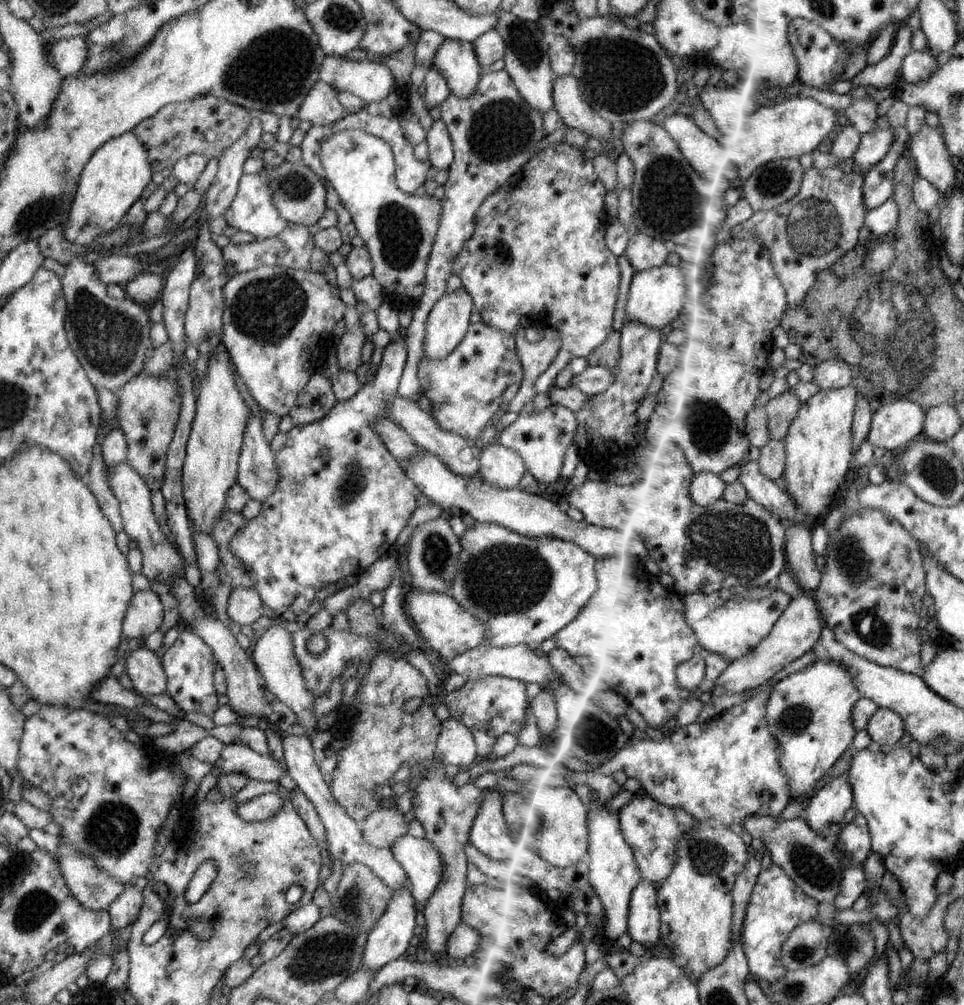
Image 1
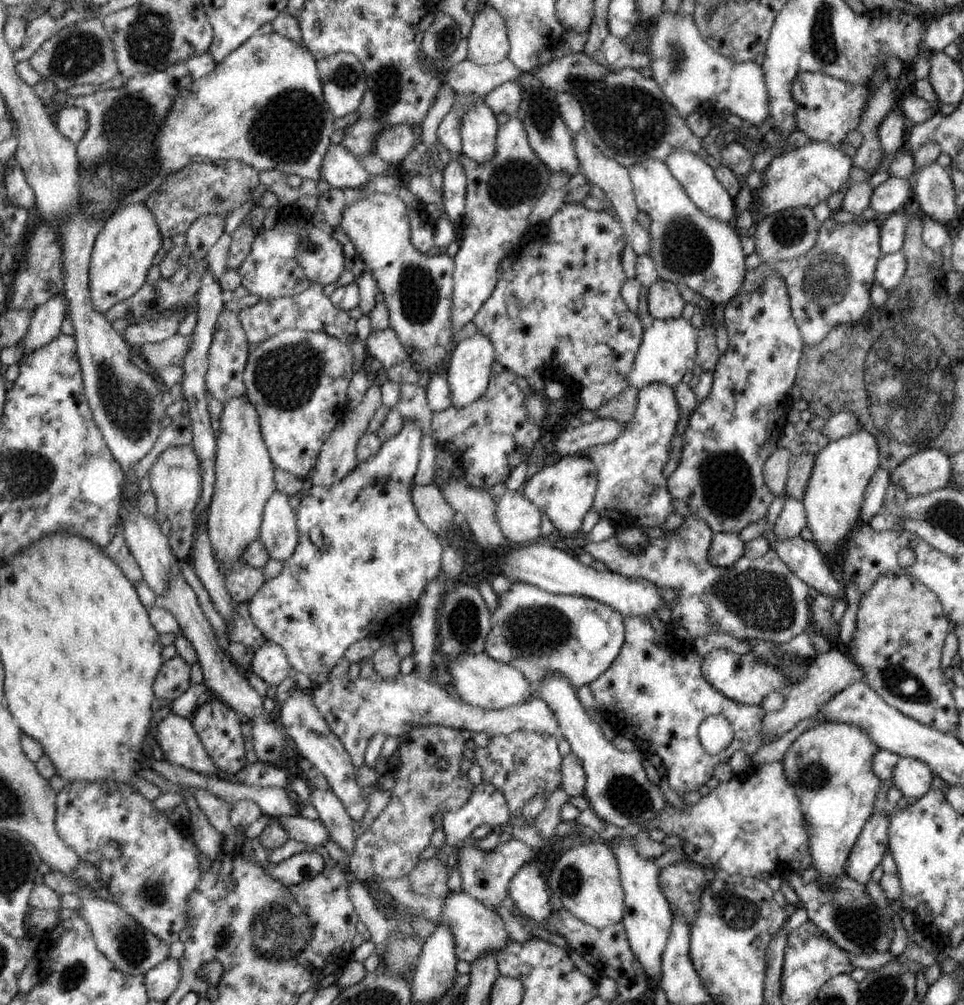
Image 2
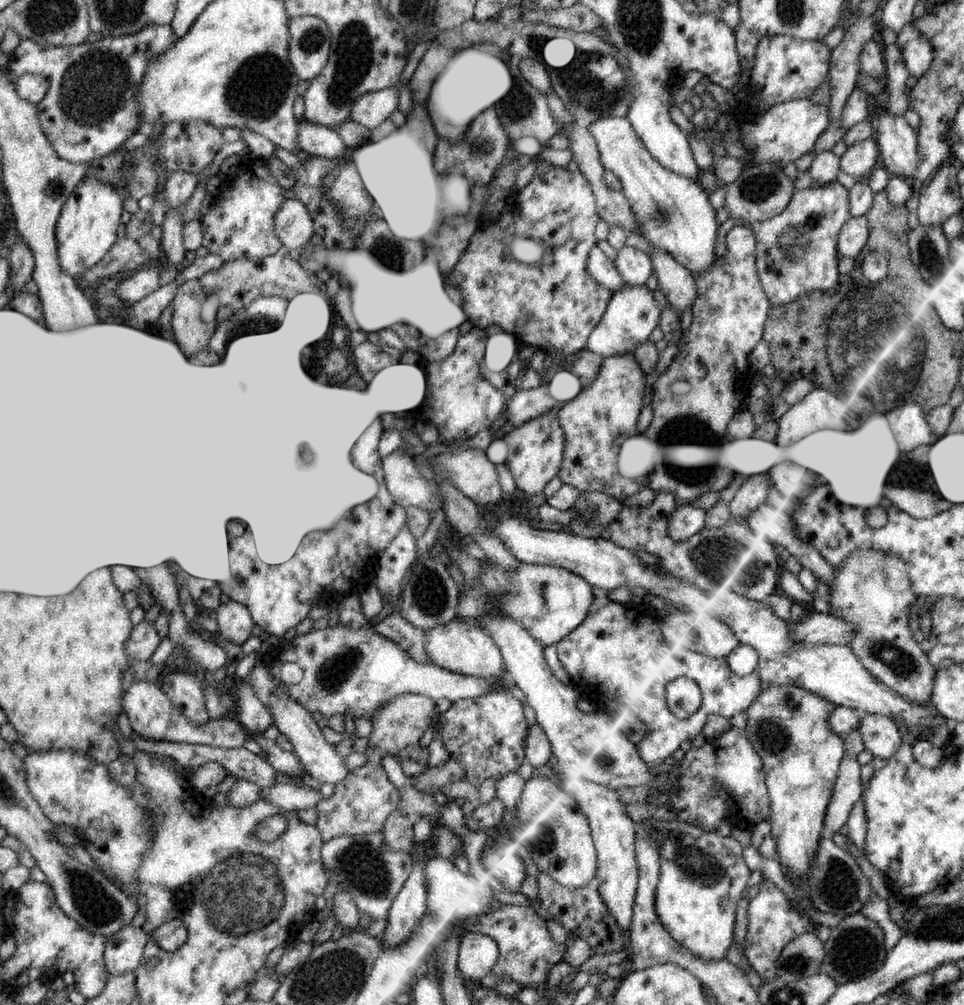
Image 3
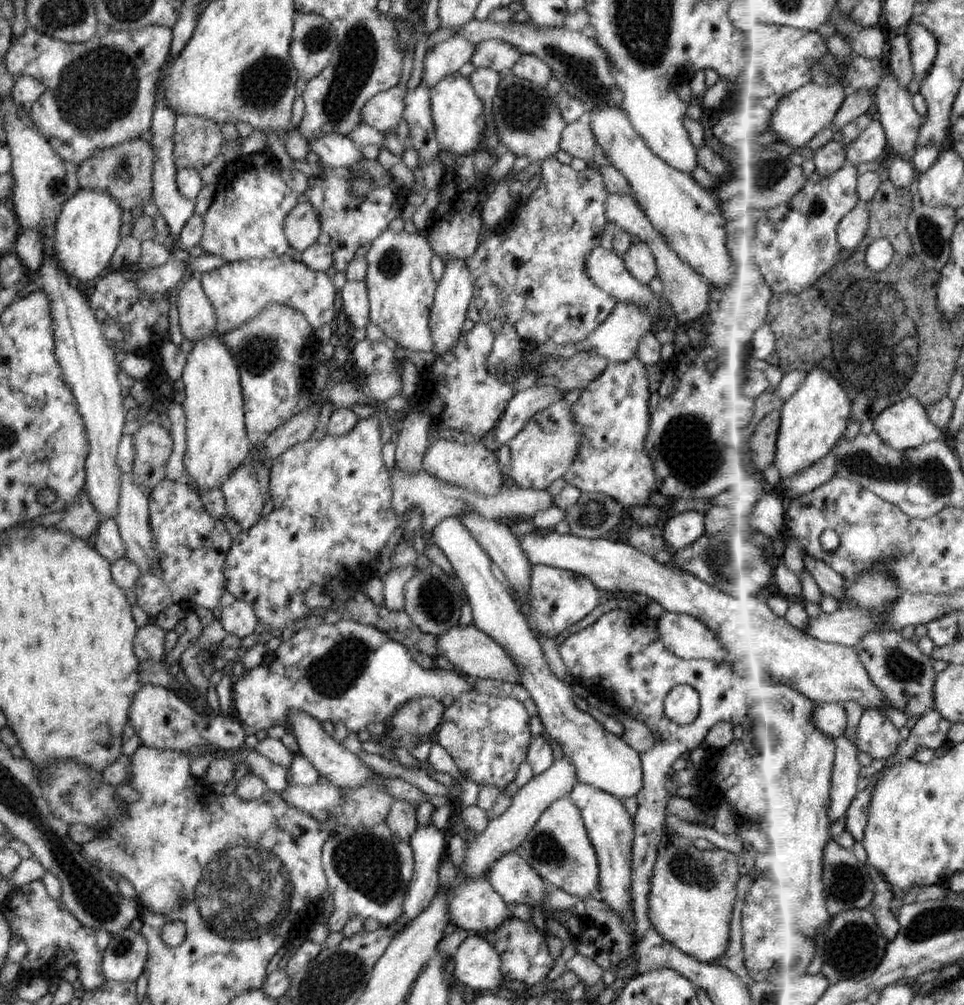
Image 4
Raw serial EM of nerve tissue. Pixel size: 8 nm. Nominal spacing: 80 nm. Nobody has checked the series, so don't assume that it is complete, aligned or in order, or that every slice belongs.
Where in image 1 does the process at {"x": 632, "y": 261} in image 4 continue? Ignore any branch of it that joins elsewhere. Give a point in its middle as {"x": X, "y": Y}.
{"x": 642, "y": 252}

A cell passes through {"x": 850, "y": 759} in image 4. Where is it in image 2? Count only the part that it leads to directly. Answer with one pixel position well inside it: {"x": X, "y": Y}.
{"x": 864, "y": 861}

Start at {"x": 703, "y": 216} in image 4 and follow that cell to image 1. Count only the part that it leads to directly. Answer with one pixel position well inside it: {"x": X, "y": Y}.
{"x": 671, "y": 203}

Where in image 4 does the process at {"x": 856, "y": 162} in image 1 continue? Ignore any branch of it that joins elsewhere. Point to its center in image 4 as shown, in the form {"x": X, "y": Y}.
{"x": 869, "y": 147}

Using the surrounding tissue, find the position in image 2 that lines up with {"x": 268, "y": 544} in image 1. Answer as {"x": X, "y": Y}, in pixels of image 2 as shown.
{"x": 293, "y": 607}

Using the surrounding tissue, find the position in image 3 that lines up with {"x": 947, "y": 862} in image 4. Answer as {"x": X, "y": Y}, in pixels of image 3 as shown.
{"x": 950, "y": 864}

